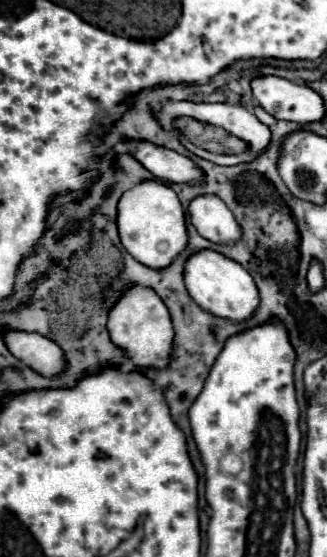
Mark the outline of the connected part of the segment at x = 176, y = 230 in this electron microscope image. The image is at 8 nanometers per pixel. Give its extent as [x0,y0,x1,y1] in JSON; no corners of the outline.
[118,181,188,267]

